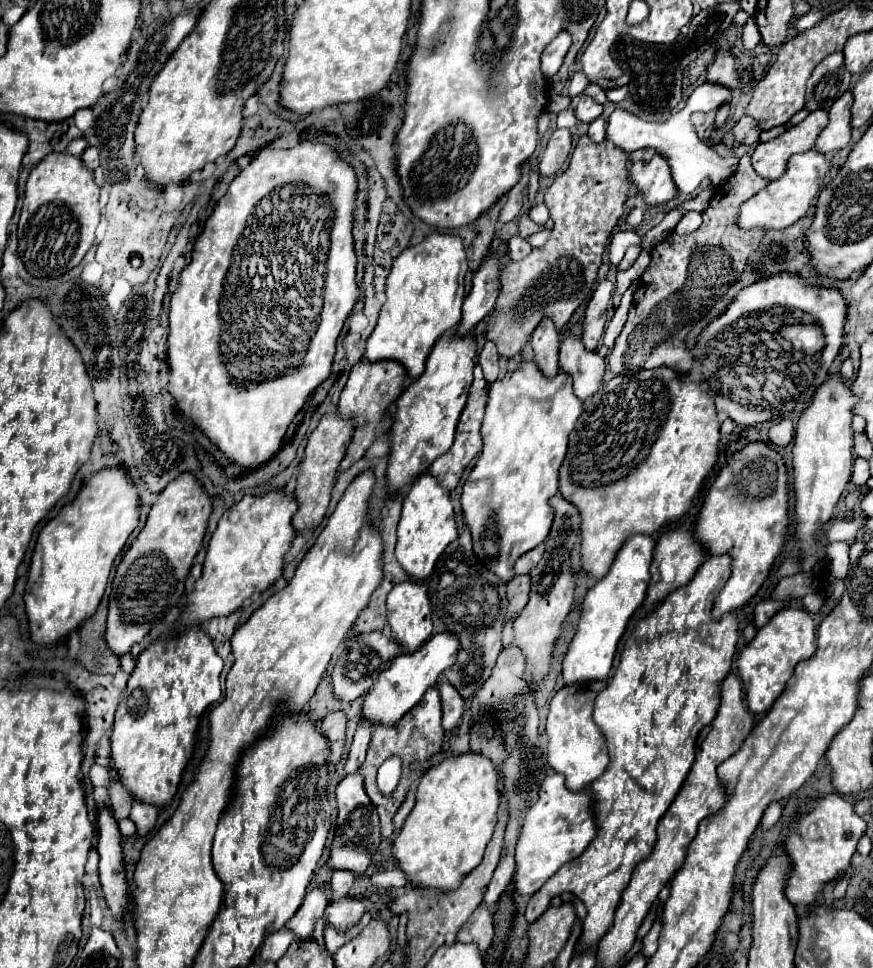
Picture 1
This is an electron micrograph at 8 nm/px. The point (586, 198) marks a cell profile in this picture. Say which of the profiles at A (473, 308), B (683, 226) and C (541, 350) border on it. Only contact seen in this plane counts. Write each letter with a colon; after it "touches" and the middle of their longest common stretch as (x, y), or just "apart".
A: touches (498, 292)
B: apart
C: touches (541, 322)

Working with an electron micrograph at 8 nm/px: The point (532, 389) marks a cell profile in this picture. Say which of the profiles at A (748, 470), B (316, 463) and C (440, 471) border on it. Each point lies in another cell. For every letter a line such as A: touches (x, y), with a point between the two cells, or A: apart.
A: apart
B: apart
C: touches (483, 418)

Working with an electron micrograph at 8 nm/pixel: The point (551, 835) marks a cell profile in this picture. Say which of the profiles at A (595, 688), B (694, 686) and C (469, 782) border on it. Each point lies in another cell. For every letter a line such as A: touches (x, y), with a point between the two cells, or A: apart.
A: touches (564, 782)
B: touches (582, 851)
C: apart

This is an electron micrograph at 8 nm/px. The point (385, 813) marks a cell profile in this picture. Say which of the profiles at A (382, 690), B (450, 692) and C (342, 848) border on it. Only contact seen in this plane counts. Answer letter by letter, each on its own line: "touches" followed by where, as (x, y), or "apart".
A: touches (408, 711)
B: touches (441, 710)
C: touches (372, 803)

